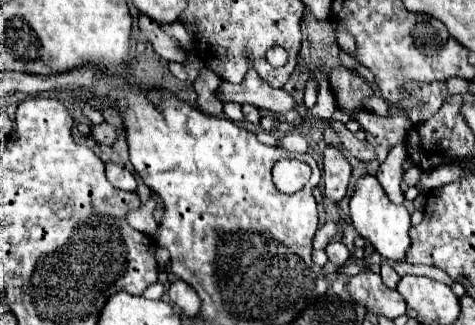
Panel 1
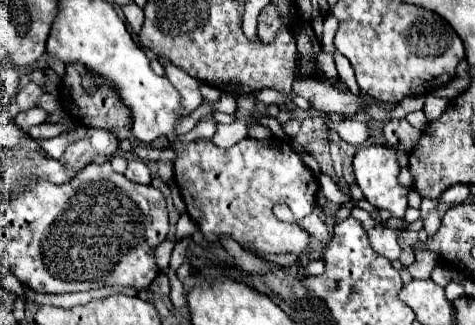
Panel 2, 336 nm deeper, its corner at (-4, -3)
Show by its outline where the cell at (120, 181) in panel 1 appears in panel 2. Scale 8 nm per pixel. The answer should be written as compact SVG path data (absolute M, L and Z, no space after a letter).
M130 159L128 169L126 169L124 175L126 175L130 181L134 181L134 183L150 183L150 181L152 181L148 165L146 165L144 161L140 161L140 159Z

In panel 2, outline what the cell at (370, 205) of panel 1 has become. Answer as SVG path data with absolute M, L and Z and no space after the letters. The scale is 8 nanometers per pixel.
M368 145L368 147L360 147L358 153L354 155L354 165L356 165L356 183L360 185L364 199L368 199L374 207L378 209L388 209L394 217L404 217L408 203L408 187L402 187L398 181L398 173L400 173L400 165L398 165L398 151L392 147L384 147L384 145Z

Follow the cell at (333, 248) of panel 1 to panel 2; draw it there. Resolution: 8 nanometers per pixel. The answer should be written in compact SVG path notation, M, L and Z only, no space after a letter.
M312 213L312 215L304 217L302 221L298 221L298 225L300 225L302 229L306 229L312 237L316 237L318 241L322 241L324 245L330 241L330 233L328 233L326 225L322 223L322 219L320 219L316 213Z

